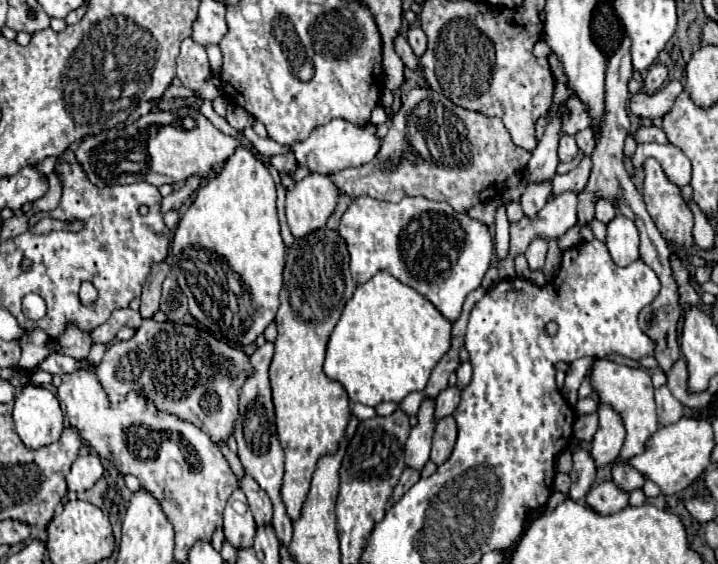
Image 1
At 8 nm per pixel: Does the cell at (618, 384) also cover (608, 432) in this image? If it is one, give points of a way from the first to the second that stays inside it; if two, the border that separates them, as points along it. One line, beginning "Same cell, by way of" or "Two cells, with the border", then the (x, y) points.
Two cells, with the border (596, 411), (599, 403), (605, 402), (612, 406), (622, 417), (626, 437), (619, 457)

